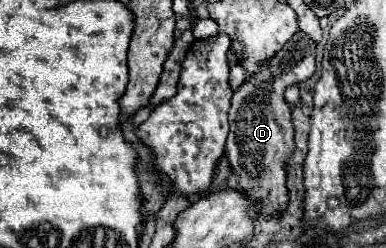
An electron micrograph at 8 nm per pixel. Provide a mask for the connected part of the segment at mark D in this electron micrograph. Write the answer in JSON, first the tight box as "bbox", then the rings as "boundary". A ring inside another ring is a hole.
{"bbox":[225,31,315,217],"boundary":[[[297,31],[283,49],[279,49],[273,59],[269,59],[267,63],[263,63],[259,67],[257,73],[253,73],[251,77],[247,77],[241,87],[235,91],[233,99],[231,99],[231,109],[229,109],[229,137],[227,137],[227,145],[225,145],[225,153],[227,159],[239,179],[239,189],[243,189],[251,199],[261,201],[263,209],[261,209],[261,217],[265,213],[277,213],[283,211],[287,207],[287,187],[285,187],[285,179],[287,179],[287,161],[289,157],[293,157],[295,151],[295,127],[293,127],[293,119],[291,119],[291,109],[287,107],[287,101],[283,97],[285,89],[289,85],[299,85],[301,81],[309,79],[315,73],[315,41],[309,39],[303,31]]]}

